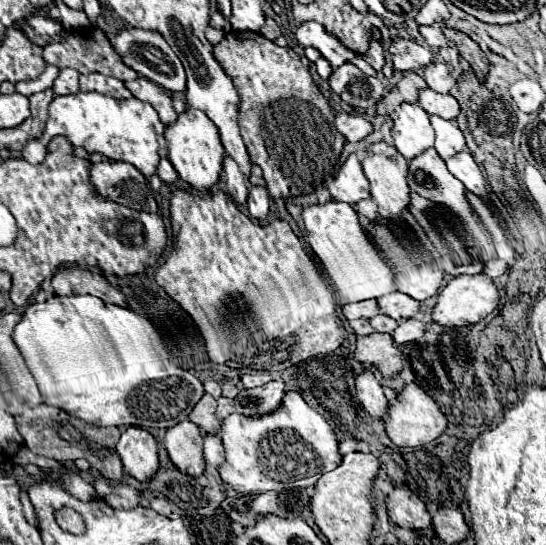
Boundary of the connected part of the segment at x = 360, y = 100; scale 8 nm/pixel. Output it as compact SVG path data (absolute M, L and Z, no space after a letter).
M343 64L329 76L331 90L353 108L371 108L383 96L383 84L375 76L365 76L357 66Z

